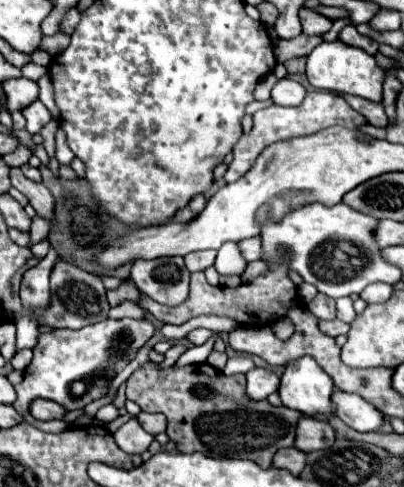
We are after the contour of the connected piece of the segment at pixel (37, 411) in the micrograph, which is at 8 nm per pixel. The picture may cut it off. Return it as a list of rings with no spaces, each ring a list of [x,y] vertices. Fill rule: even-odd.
[[[37,399],[35,403],[31,403],[29,413],[31,413],[35,419],[41,419],[41,421],[51,421],[51,419],[61,419],[67,411],[65,411],[59,403],[55,403],[55,401]]]

